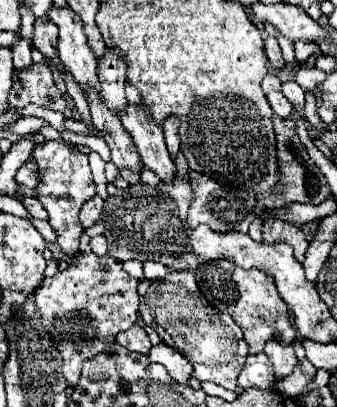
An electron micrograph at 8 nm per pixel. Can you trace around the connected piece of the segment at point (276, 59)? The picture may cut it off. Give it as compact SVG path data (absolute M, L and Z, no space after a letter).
M275 37L265 39L265 55L267 55L273 69L285 67L285 61L283 61L283 55L281 55L281 49L279 49L279 43Z

